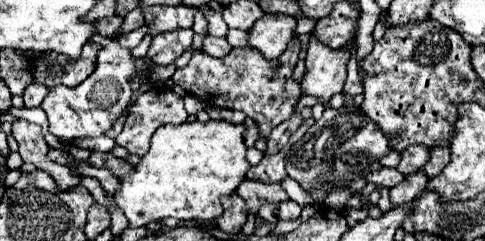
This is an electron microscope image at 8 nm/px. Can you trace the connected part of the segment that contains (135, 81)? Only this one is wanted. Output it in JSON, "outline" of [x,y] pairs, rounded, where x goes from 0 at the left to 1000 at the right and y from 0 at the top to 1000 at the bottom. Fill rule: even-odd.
{"outline":[[[196,133],[184,170],[210,191],[194,299],[165,357],[107,365],[82,440],[99,481],[103,548],[136,581],[219,556],[264,448],[272,390],[289,382],[289,357],[309,332],[313,299],[313,249],[305,232],[297,249],[280,249],[272,216],[264,199],[252,199],[235,158],[214,158]]]}

